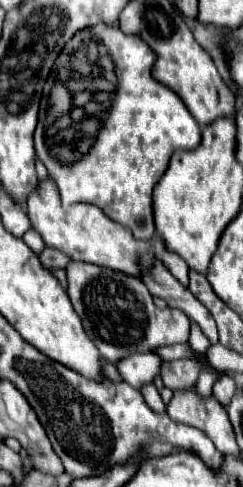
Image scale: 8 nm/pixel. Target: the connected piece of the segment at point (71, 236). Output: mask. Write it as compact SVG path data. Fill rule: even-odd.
M50 176L44 178L44 180L40 180L38 188L34 188L30 192L26 210L28 210L28 218L32 222L32 228L42 236L42 240L46 242L46 246L64 252L72 260L90 262L90 264L106 266L106 268L112 268L112 270L122 270L122 272L132 274L132 276L138 276L138 272L150 266L150 262L152 262L152 256L149 253L149 244L145 241L136 240L128 228L124 228L118 222L110 220L98 206L94 206L94 204L72 204L68 210L64 210L62 204L60 204L60 194L58 194L56 182Z

